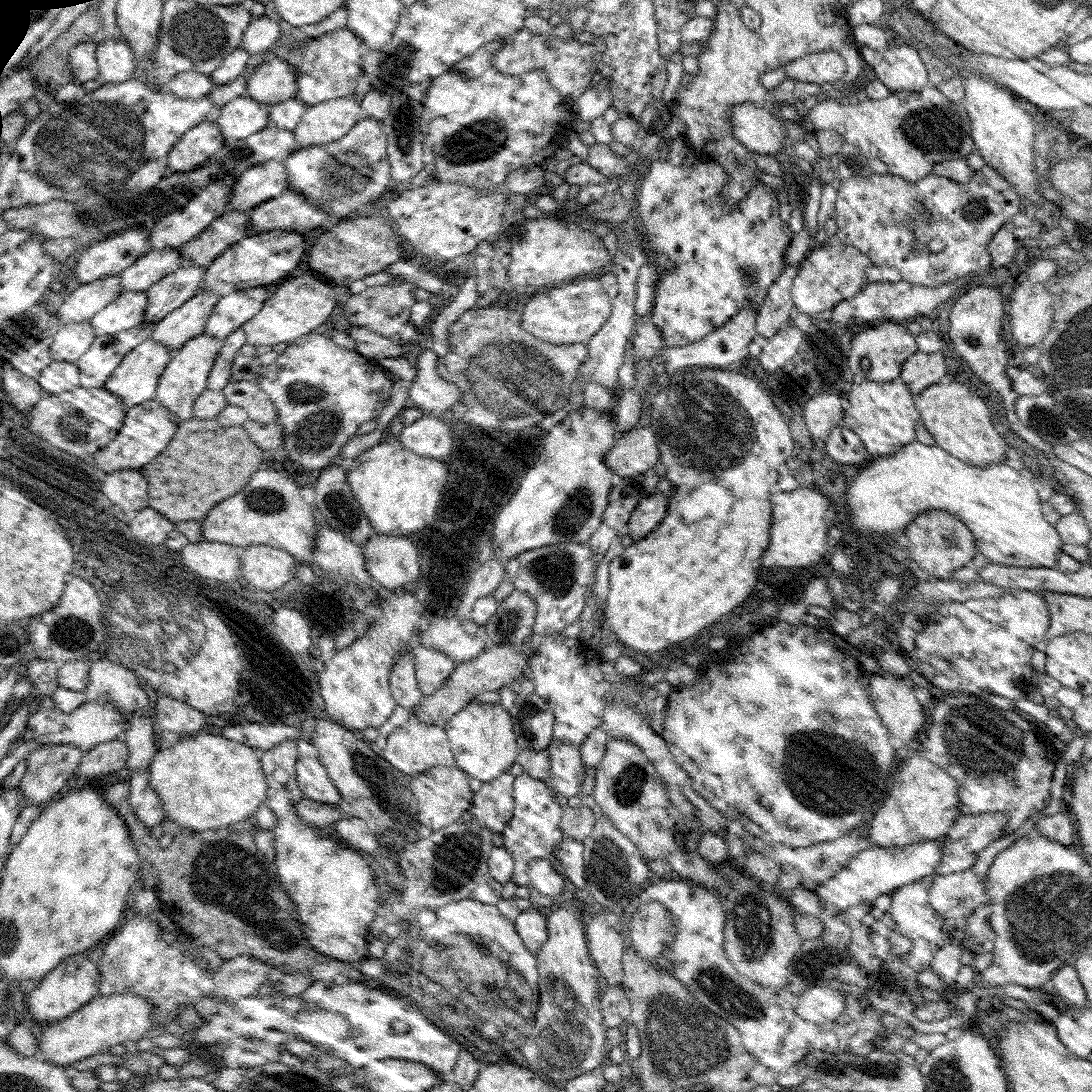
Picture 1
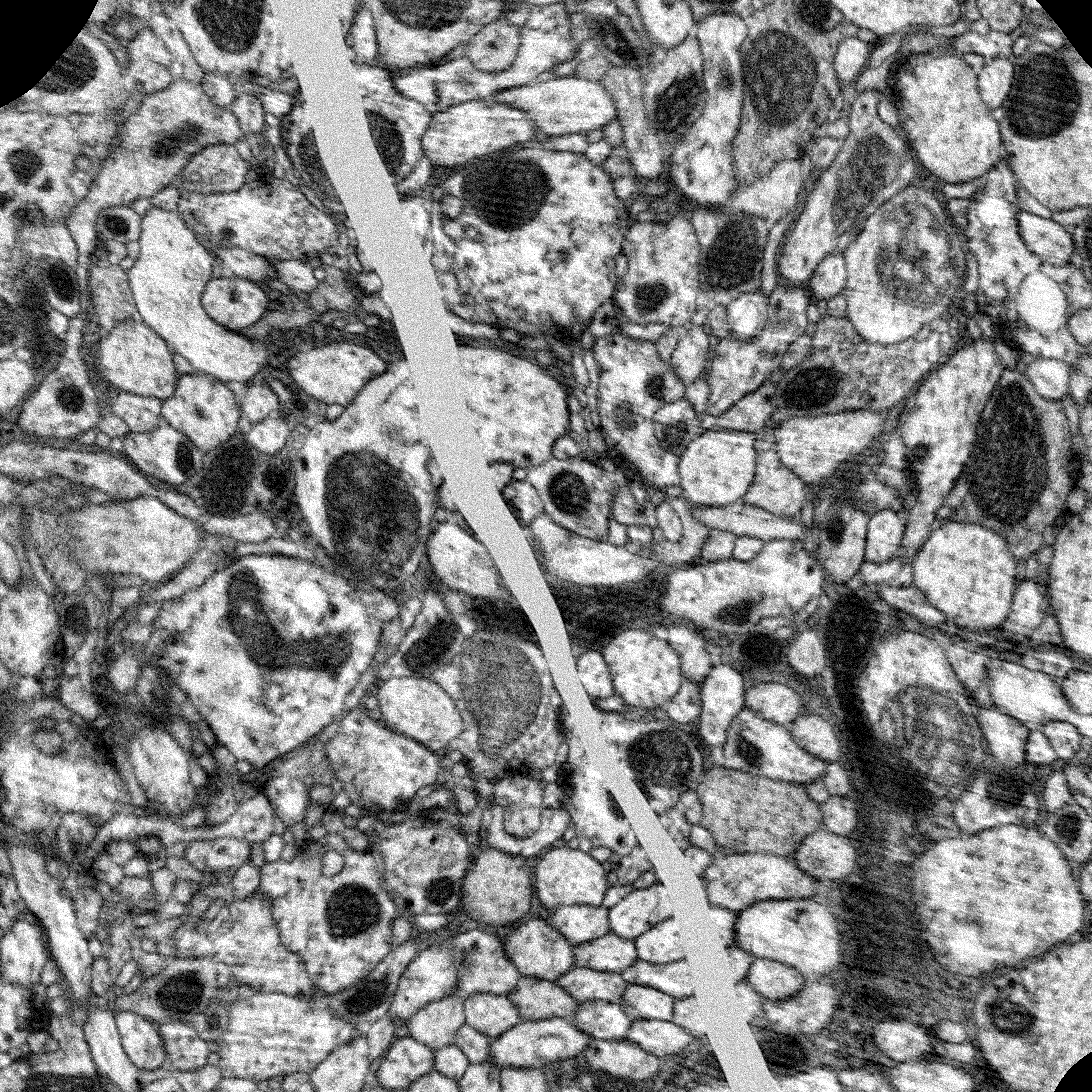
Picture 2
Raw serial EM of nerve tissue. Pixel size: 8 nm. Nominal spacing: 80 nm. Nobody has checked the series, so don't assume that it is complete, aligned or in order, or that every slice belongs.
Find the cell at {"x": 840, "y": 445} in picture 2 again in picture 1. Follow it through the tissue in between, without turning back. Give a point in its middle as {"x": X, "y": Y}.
{"x": 442, "y": 794}

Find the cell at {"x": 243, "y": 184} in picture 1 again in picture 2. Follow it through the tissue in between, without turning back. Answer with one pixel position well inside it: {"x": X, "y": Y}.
{"x": 492, "y": 1014}

